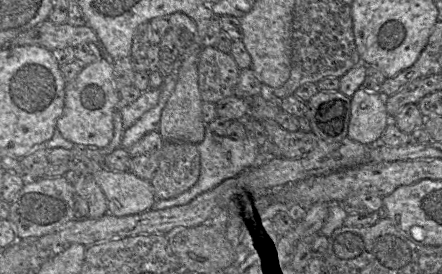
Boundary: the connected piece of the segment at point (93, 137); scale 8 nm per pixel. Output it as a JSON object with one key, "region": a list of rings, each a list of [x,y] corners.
{"region":[[[104,56],[100,60],[84,66],[80,73],[65,86],[65,103],[56,129],[63,138],[75,146],[104,148],[114,134],[113,115],[117,110],[119,92],[114,86],[113,62]]]}

